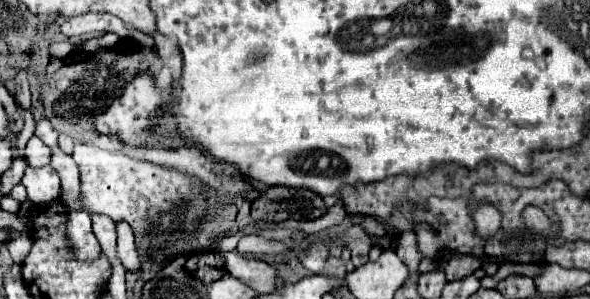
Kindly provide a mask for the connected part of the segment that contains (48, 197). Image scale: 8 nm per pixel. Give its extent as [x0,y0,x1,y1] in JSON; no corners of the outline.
[21,169,61,205]

